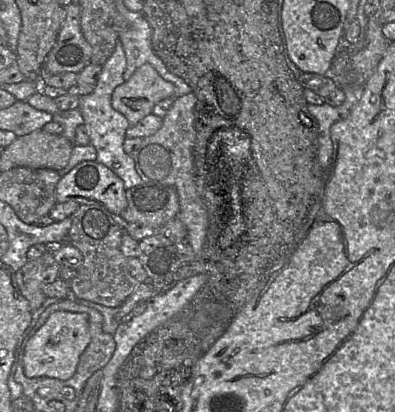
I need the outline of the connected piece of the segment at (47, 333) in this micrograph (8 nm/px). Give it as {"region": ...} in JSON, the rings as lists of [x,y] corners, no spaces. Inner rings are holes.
{"region":[[[53,312],[25,345],[22,361],[24,375],[30,380],[67,381],[74,375],[79,358],[89,343],[89,322],[84,314]]]}

